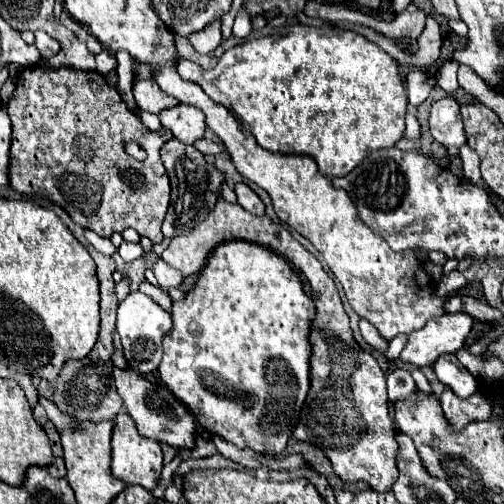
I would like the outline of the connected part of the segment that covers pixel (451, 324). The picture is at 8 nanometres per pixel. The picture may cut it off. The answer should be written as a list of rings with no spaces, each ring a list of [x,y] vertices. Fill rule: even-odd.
[[[445,313],[441,317],[429,319],[423,329],[407,335],[407,345],[399,359],[415,367],[433,365],[439,355],[461,349],[471,329],[473,317],[465,313]]]

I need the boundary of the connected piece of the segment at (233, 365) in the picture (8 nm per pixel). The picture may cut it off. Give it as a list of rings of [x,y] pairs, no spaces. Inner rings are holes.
[[[243,239],[225,241],[223,245],[217,245],[211,251],[209,259],[205,261],[205,267],[199,273],[197,283],[185,295],[185,299],[175,301],[173,307],[171,307],[173,327],[171,327],[169,335],[165,335],[165,339],[163,339],[165,355],[163,355],[163,361],[159,365],[161,381],[189,409],[189,413],[197,419],[197,423],[211,437],[221,437],[221,439],[237,445],[239,449],[249,447],[249,449],[253,449],[261,455],[271,455],[271,457],[281,455],[287,449],[287,441],[293,435],[293,427],[297,427],[297,419],[301,415],[301,409],[305,405],[305,399],[307,399],[307,393],[309,393],[309,387],[311,387],[311,379],[309,379],[311,363],[309,363],[309,359],[313,357],[313,353],[311,353],[311,343],[309,343],[309,331],[313,329],[313,315],[315,315],[315,303],[305,293],[297,271],[287,263],[285,257],[273,253],[271,249],[265,249],[263,245],[249,243],[249,241],[243,241]]]

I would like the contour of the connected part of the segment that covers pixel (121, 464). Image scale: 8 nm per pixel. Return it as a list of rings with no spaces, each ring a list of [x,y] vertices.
[[[125,411],[117,413],[117,417],[115,417],[111,447],[113,447],[113,463],[111,463],[113,475],[117,479],[125,481],[127,485],[141,485],[147,491],[151,491],[161,475],[161,469],[163,469],[163,453],[155,439],[145,439],[143,435],[137,433],[133,419]]]

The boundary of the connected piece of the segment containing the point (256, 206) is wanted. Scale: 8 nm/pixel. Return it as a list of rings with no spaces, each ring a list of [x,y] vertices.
[[[245,183],[235,185],[235,195],[237,195],[237,203],[241,203],[241,207],[251,211],[253,215],[263,215],[265,213],[263,201]]]

